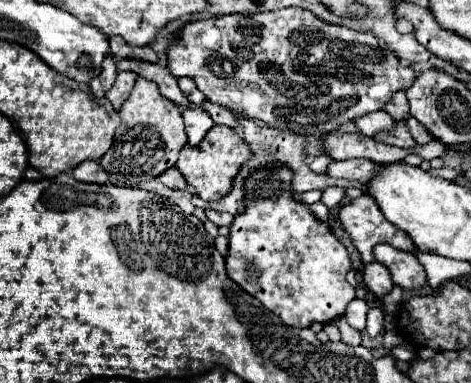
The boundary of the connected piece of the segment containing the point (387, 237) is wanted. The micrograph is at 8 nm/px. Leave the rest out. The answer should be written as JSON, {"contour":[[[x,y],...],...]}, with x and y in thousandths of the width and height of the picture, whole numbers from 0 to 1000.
{"contour":[[[786,509],[735,530],[722,546],[722,577],[752,645],[764,655],[773,692],[794,681],[790,645],[803,634],[828,634],[854,655],[875,655],[875,624],[807,556],[807,540]]]}

